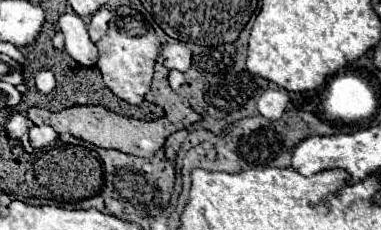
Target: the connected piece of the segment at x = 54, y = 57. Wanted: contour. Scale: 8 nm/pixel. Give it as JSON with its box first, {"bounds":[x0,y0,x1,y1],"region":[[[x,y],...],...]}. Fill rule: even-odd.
{"bounds":[18,23,164,121],"region":[[[44,23],[40,35],[36,37],[36,41],[32,45],[24,45],[24,47],[18,47],[20,53],[26,57],[26,81],[28,81],[28,91],[22,95],[22,97],[42,97],[42,107],[48,107],[50,111],[60,111],[60,109],[66,109],[66,107],[72,107],[72,105],[102,105],[106,107],[108,111],[114,111],[114,113],[120,113],[124,117],[132,117],[132,119],[144,119],[144,121],[154,121],[154,119],[160,119],[164,115],[164,111],[154,105],[154,103],[148,103],[148,101],[142,101],[140,105],[128,105],[126,101],[120,101],[104,83],[102,83],[102,77],[100,77],[100,71],[96,67],[84,67],[84,65],[76,65],[76,61],[72,61],[68,57],[68,53],[64,51],[58,51],[54,49],[52,45],[52,37],[54,37],[54,27],[52,23]],[[42,69],[48,69],[54,73],[56,77],[56,87],[52,93],[48,95],[42,95],[38,89],[36,89],[36,83],[34,83],[34,77],[38,71]]]}

